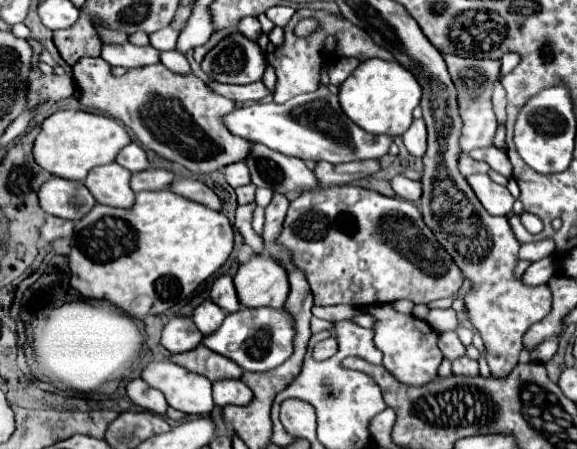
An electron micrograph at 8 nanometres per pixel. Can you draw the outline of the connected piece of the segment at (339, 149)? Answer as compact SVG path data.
M323 82L315 92L299 94L283 104L275 102L255 102L251 106L235 108L233 112L223 116L225 128L241 136L249 142L261 142L273 150L281 150L283 154L293 154L301 160L325 160L331 164L381 158L381 156L363 156L363 154L387 154L389 144L393 142L389 136L369 134L361 130L355 122L351 122L339 106L337 94L331 94L327 82Z

